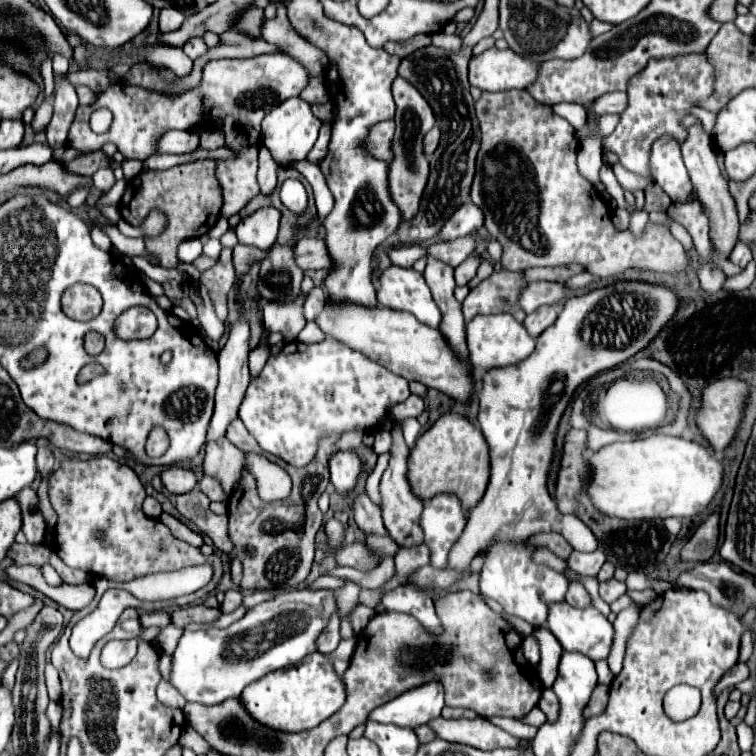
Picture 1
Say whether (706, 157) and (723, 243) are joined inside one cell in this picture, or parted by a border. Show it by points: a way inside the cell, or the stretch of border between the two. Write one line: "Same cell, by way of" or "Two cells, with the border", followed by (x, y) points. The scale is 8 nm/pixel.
Same cell, by way of (711, 200)

